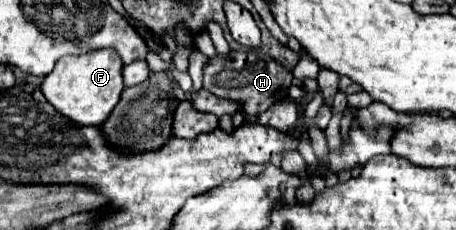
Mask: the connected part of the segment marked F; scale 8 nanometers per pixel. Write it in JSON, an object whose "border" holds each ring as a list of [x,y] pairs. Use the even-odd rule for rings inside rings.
{"border":[[[110,48],[88,52],[84,56],[64,56],[44,78],[40,90],[62,116],[82,126],[100,126],[120,102],[120,92],[124,90],[122,60]]]}

